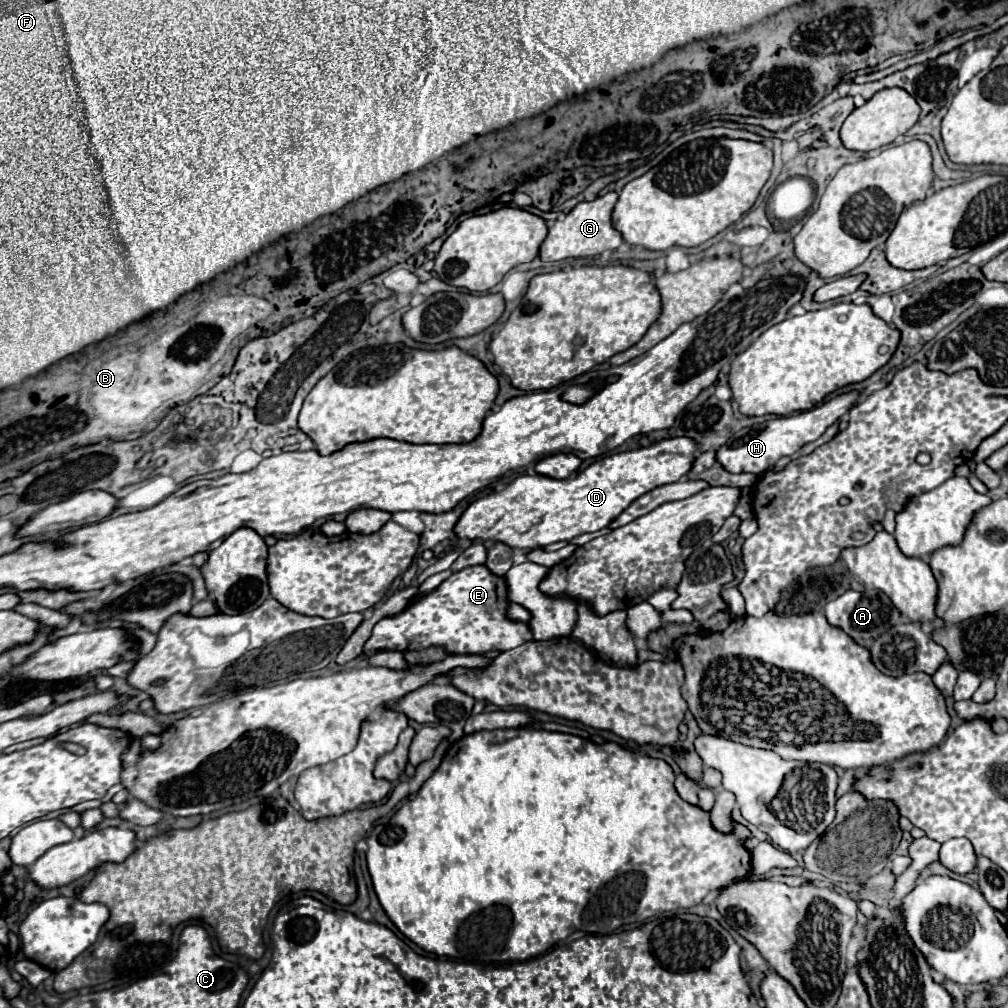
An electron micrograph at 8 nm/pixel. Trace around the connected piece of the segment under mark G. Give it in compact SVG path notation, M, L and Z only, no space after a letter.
M607 192L605 196L595 198L593 202L577 204L563 220L557 220L553 228L549 228L549 234L539 250L539 258L543 262L553 262L565 258L589 258L589 256L599 256L605 250L617 250L623 238L611 224L611 210L615 202L617 202L617 194Z

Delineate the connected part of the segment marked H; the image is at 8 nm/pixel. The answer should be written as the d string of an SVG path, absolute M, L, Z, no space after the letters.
M847 392L841 394L829 402L823 402L807 412L799 412L795 416L783 416L783 418L773 418L761 424L755 424L753 428L743 428L737 432L737 438L729 444L723 444L717 450L717 462L733 474L739 472L751 472L755 476L763 474L765 470L769 470L771 466L775 466L775 462L783 456L793 456L803 444L817 440L831 424L837 422L837 418L841 418L843 414L849 412L849 408L857 402L859 392Z

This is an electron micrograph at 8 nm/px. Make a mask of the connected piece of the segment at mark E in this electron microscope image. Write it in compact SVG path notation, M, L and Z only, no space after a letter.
M471 566L471 568L455 572L437 590L419 598L411 606L407 606L399 616L383 618L381 622L377 622L373 628L373 636L365 644L365 652L375 652L375 650L401 650L401 652L405 652L405 650L421 650L427 646L445 646L445 650L451 654L485 654L491 650L505 652L505 650L517 648L519 644L533 640L529 626L523 622L509 620L505 616L505 610L507 610L505 580L493 576L485 566Z

